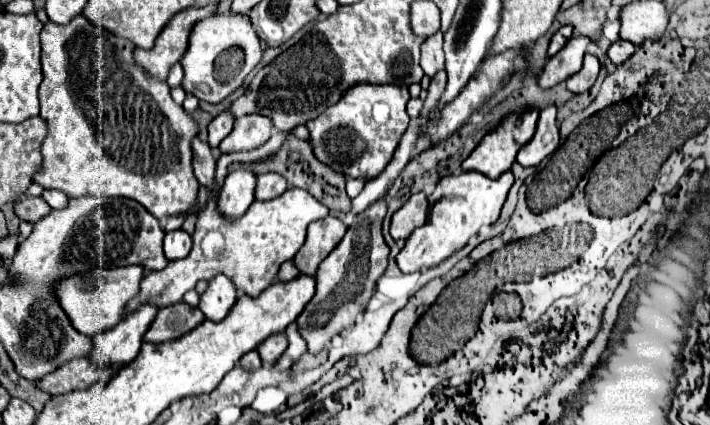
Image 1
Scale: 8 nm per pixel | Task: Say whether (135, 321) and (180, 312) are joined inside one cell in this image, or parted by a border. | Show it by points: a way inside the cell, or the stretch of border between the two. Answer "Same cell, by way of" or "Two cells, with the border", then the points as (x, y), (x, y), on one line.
Two cells, with the border (144, 341), (144, 336), (146, 335), (148, 328), (151, 328), (152, 322), (156, 319), (156, 314), (158, 314), (161, 307)

